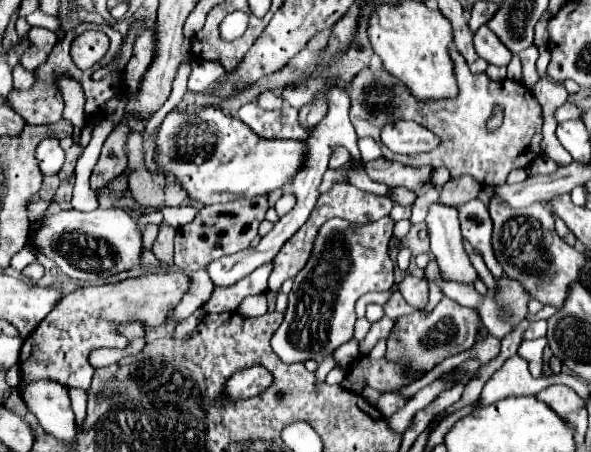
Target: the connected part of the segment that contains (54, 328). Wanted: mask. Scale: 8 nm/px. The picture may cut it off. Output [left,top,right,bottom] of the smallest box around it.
[18,272,188,392]

